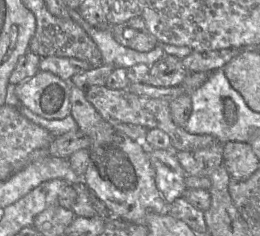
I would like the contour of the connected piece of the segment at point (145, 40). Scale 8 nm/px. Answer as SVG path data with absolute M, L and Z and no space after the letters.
M131 18L120 24L109 26L115 40L139 52L148 52L158 44L157 38L150 33L142 18Z

